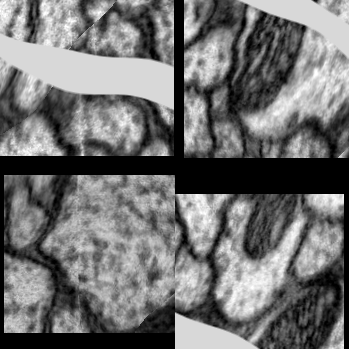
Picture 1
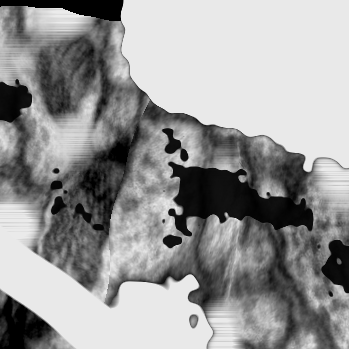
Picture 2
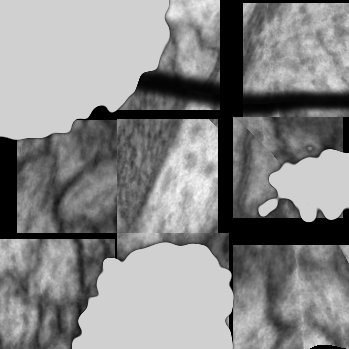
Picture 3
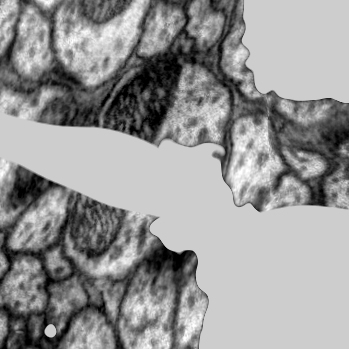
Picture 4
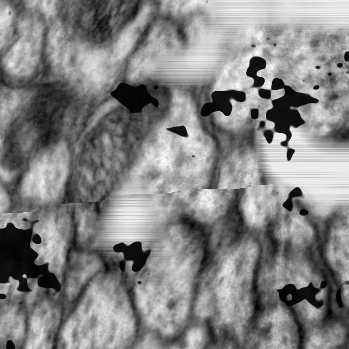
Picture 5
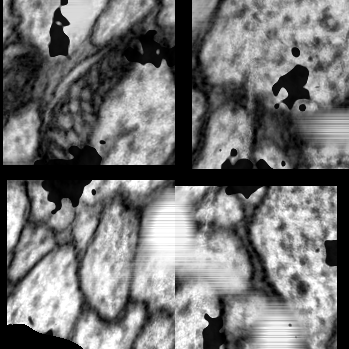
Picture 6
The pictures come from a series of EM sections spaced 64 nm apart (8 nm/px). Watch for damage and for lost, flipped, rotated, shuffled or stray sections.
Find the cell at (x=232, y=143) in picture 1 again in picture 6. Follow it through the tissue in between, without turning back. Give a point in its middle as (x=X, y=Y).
(x=36, y=241)

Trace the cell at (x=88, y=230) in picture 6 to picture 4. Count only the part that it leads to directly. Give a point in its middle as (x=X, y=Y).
(x=113, y=290)

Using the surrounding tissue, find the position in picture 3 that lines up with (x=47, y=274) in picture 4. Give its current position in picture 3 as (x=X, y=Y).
(x=80, y=249)

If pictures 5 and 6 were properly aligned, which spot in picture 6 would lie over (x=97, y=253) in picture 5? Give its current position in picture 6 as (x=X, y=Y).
(x=52, y=232)

